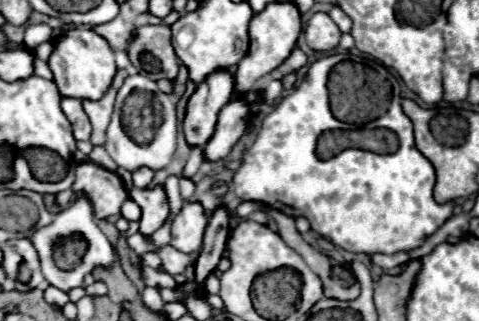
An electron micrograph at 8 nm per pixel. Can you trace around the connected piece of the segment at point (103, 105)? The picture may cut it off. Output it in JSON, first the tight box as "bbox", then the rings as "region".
{"bbox":[83,69,127,145],"region":[[[119,69],[115,79],[113,79],[111,89],[99,101],[83,101],[83,109],[85,109],[85,113],[87,113],[87,117],[93,125],[93,131],[91,131],[91,143],[93,145],[103,145],[105,143],[105,129],[111,121],[115,93],[117,93],[117,89],[119,89],[119,85],[125,77],[127,77],[127,71]]]}

